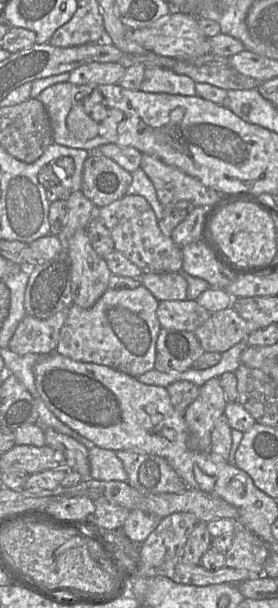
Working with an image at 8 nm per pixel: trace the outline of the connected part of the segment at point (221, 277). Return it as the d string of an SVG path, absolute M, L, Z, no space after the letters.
M200 240L181 247L182 269L193 277L205 280L209 288L225 289L236 276L221 265Z

